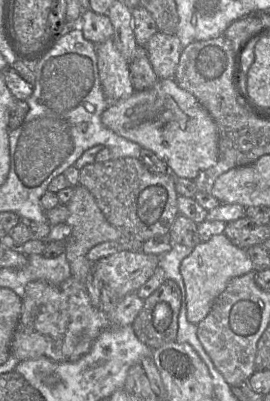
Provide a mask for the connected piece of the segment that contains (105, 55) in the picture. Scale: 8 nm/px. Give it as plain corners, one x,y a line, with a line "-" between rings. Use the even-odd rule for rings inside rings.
113,38
96,44
99,78
109,103
129,97
134,91
130,78
129,62
114,45

